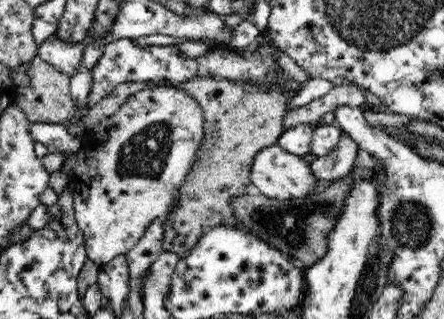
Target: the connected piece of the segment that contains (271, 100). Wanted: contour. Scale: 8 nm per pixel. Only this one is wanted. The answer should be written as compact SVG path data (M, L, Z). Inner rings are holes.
M198 75L187 82L182 81L178 87L186 90L199 103L204 112L204 136L199 143L199 158L194 161L191 172L186 176L185 182L179 188L180 206L175 213L169 213L170 218L165 229L163 252L173 252L179 259L197 244L205 230L217 227L219 224L241 226L234 216L229 200L245 195L250 184L250 172L256 154L277 144L278 138L283 134L284 116L288 112L285 90L280 87L279 81L270 83L257 83L255 79L225 79L220 75Z

